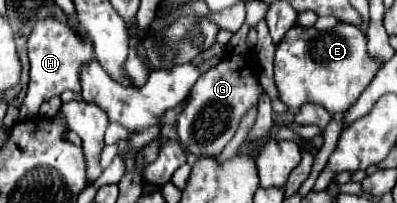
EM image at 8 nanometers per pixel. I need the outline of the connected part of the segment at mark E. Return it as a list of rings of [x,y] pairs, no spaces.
[[[340,23],[334,29],[318,31],[314,27],[292,27],[284,35],[284,41],[276,45],[276,57],[274,57],[274,81],[278,89],[278,97],[282,103],[286,103],[292,111],[298,111],[304,103],[318,103],[328,109],[330,115],[338,111],[346,111],[356,103],[360,93],[370,85],[372,77],[378,71],[378,63],[370,59],[366,51],[366,35],[350,23]]]

